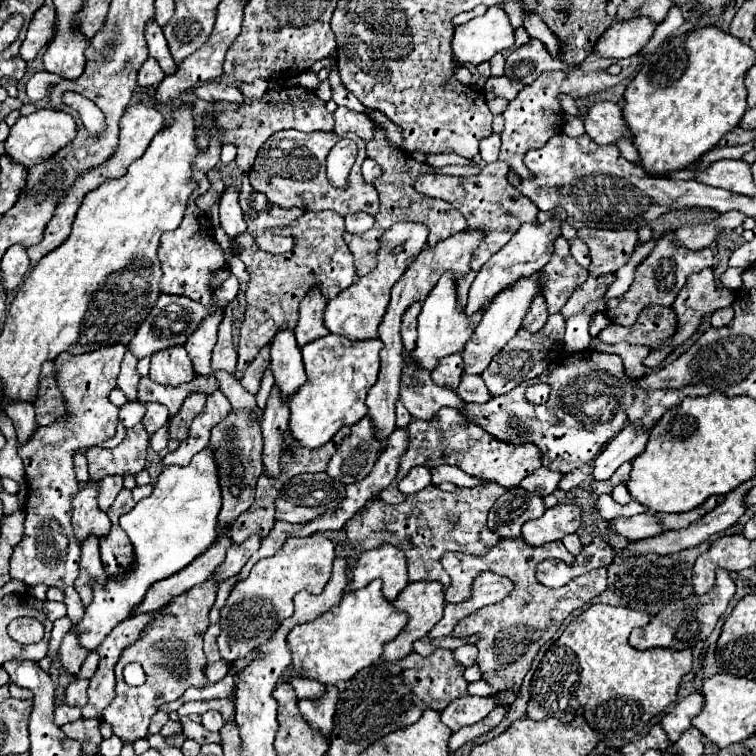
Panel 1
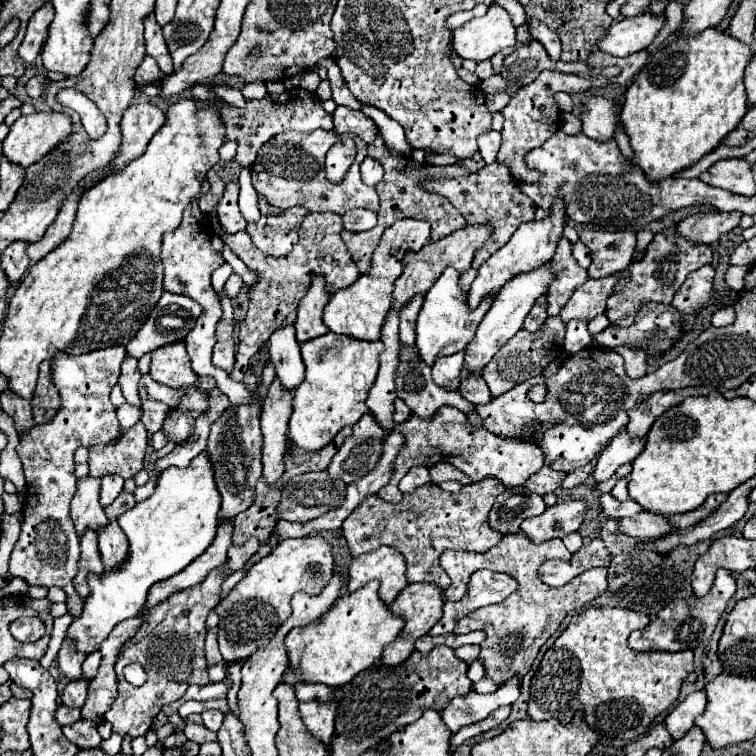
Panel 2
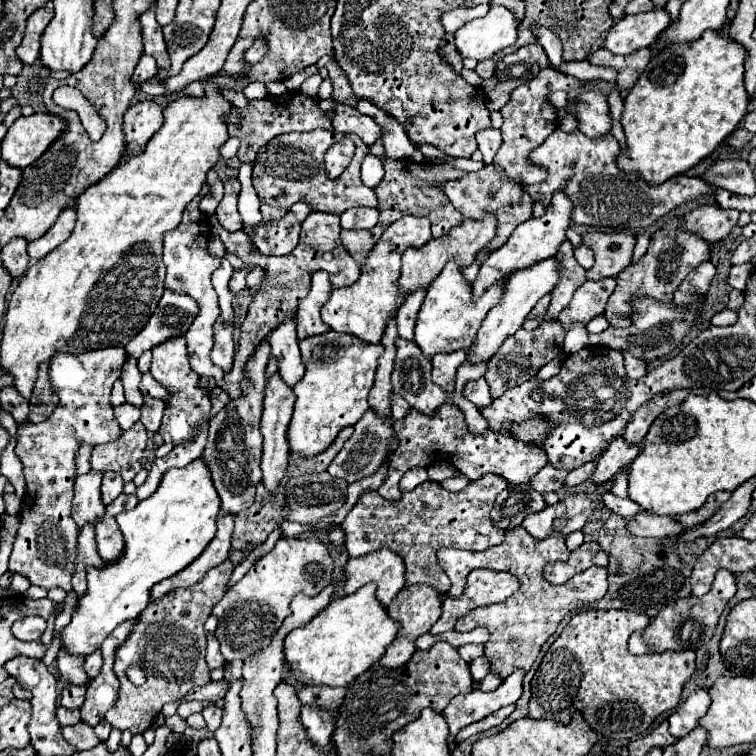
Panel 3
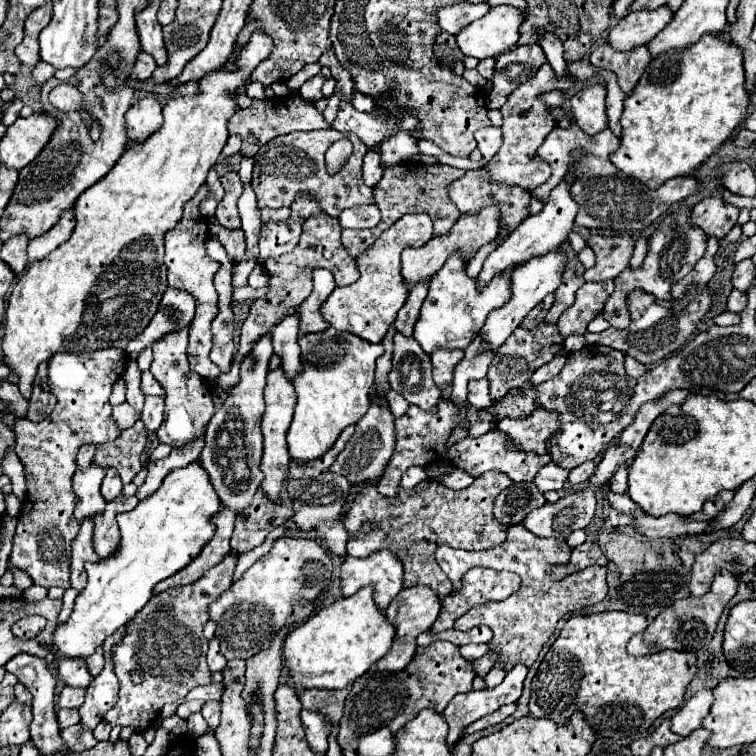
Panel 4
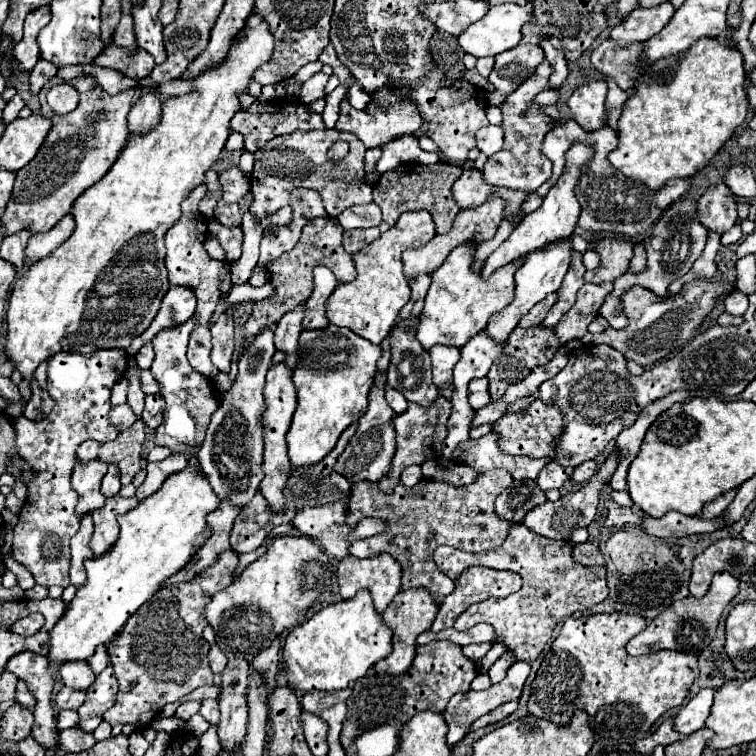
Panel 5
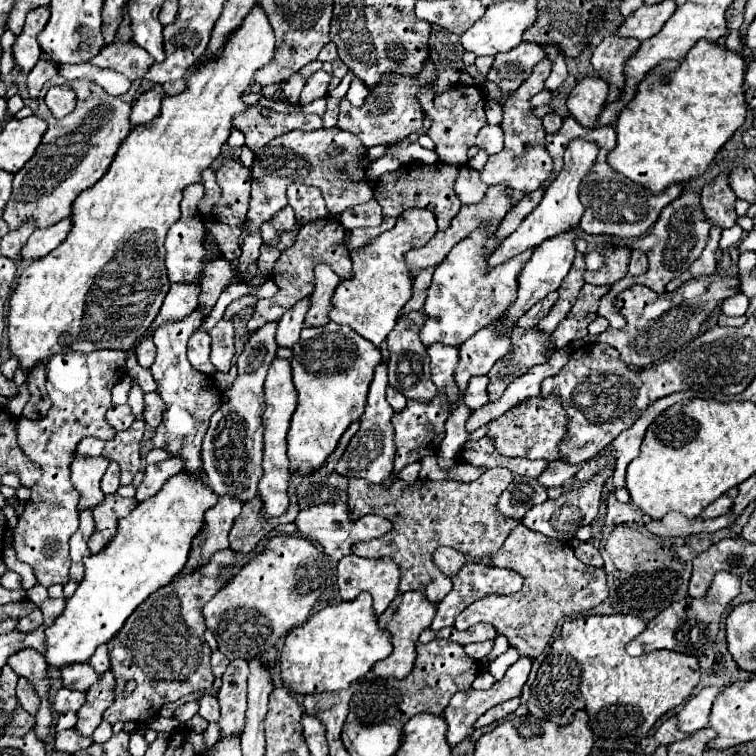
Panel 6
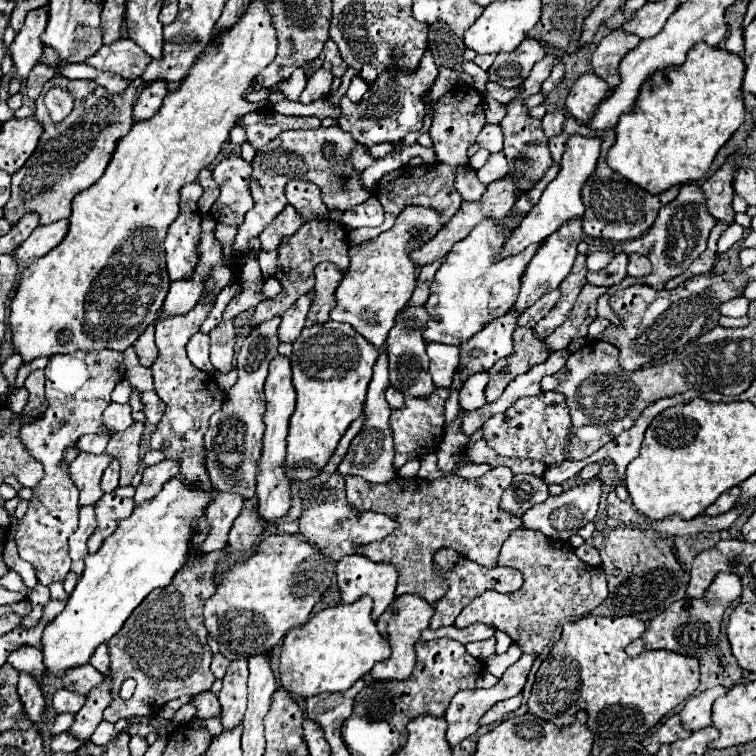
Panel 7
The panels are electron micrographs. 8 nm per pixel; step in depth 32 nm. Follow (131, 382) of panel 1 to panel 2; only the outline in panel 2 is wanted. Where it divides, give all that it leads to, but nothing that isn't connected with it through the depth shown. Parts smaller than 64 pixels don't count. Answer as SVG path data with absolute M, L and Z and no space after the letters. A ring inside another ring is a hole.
M126 356L124 364L122 364L122 374L118 378L120 386L122 386L122 392L124 392L124 398L128 404L136 404L140 406L142 400L140 400L140 394L138 394L138 382L140 382L140 372L136 368L136 358L132 356Z

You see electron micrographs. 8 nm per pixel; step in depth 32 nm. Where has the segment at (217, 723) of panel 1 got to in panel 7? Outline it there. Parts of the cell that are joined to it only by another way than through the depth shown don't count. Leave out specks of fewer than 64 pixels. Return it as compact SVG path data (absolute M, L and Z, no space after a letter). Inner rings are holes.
M202 692L198 696L192 696L190 704L196 706L198 718L210 718L210 716L220 712L220 702L218 702L216 694L212 694L212 692Z

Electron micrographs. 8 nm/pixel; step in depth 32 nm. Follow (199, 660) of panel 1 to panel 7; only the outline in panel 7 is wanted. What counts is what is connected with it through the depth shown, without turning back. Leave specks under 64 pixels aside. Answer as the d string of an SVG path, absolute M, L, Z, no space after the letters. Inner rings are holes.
M190 542L186 564L176 572L172 584L168 584L168 588L156 588L156 592L132 612L124 628L108 640L112 704L104 710L104 720L118 722L120 718L130 716L156 716L168 700L200 694L212 688L212 652L208 646L208 632L202 624L202 606L216 590L214 574L216 562L222 554L224 552L210 552L208 556L196 556ZM124 678L138 680L136 692L130 700L120 700L118 696Z

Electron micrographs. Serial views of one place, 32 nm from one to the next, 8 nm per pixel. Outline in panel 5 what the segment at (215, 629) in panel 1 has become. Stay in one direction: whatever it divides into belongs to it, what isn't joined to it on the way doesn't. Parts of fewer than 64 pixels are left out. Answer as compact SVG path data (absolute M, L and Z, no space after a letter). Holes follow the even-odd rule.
M212 646L212 648L210 648L208 658L210 658L212 672L214 672L214 674L222 674L222 670L226 668L226 662L228 662L228 660L226 660L224 652L220 652L219 646Z

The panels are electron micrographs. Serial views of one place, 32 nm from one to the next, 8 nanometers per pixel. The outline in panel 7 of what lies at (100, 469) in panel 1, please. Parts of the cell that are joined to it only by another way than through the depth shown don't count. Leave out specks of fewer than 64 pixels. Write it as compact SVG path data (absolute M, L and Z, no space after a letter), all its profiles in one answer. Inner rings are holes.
M134 422L130 428L122 430L122 432L114 432L106 452L110 456L114 456L116 460L120 460L122 468L120 468L120 486L128 486L132 482L132 476L138 472L140 468L140 438L144 432L144 424L142 422Z

